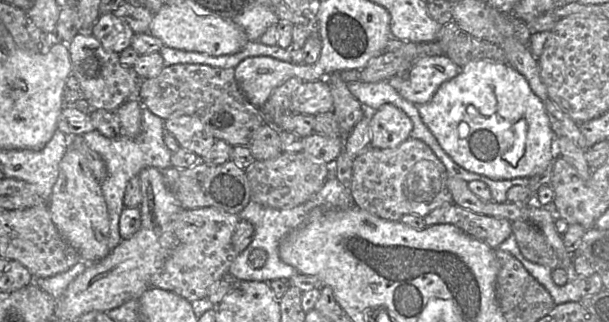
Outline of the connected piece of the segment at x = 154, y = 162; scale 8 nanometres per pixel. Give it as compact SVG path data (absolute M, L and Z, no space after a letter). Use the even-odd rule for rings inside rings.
M142 108L142 131L136 138L129 138L121 135L117 138L108 138L102 135L98 130L83 134L84 141L88 146L96 151L106 163L107 177L101 183L101 189L106 201L110 231L108 246L113 250L121 242L120 235L120 217L124 206L124 197L126 186L130 179L139 175L142 169L146 167L155 167L159 170L166 169L172 166L172 152L166 146L164 141L164 122L162 118L156 116L148 108Z

